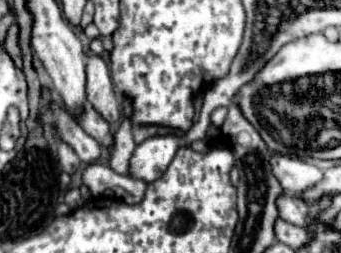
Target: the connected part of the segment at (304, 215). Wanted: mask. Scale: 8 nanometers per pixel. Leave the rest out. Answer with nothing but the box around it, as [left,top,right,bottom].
[277,195,309,227]

